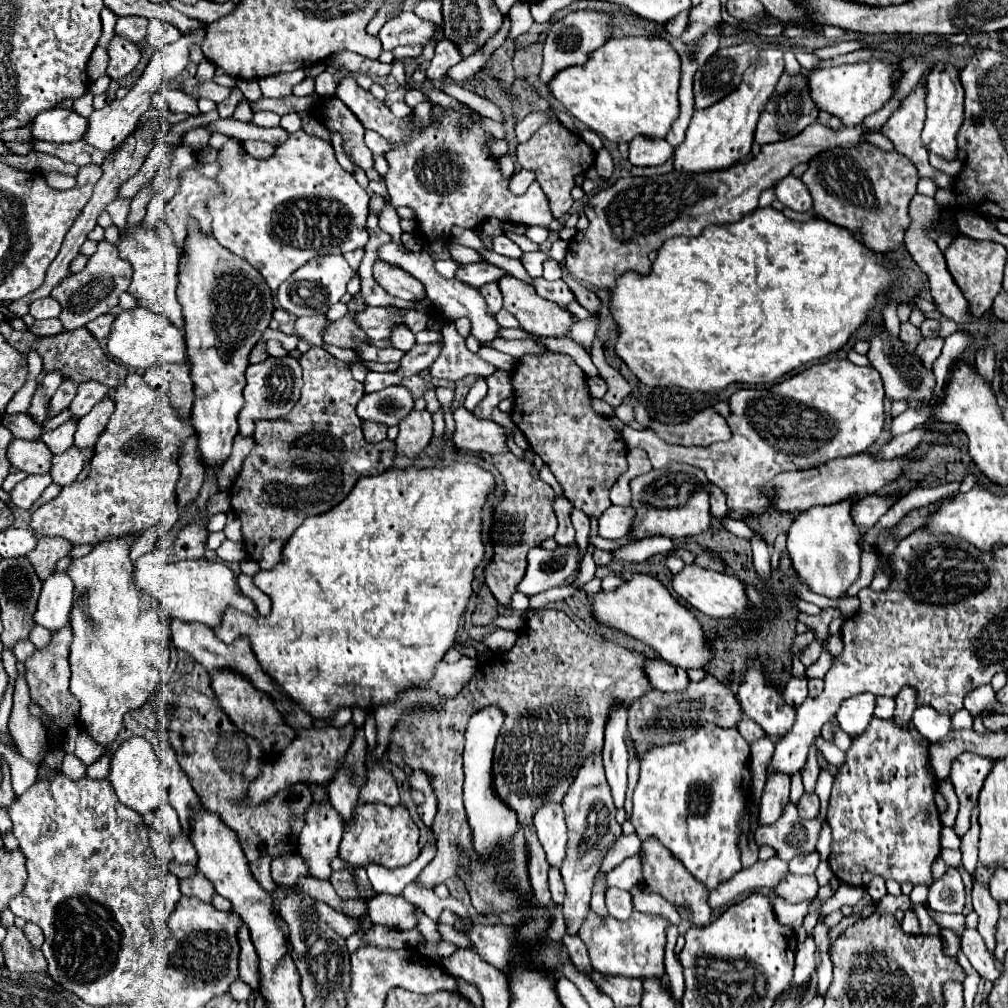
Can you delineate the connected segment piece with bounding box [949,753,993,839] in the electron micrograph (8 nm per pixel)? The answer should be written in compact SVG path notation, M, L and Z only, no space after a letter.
M963 753L955 759L955 763L951 763L949 781L953 783L953 789L959 799L959 815L955 821L955 833L959 839L969 831L971 811L977 803L977 795L991 767L993 767L993 761L971 753Z

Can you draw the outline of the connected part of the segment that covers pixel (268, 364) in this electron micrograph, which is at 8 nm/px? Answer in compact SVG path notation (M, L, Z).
M291 355L281 357L281 359L267 357L265 361L261 361L257 365L249 365L245 371L245 379L247 379L247 385L243 389L245 405L239 411L241 435L251 435L257 419L275 419L275 417L287 415L295 407L295 403L299 401L299 393L301 393L301 385L303 385L301 365Z

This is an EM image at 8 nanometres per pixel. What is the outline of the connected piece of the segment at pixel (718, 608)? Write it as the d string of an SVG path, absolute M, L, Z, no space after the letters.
M685 565L679 573L673 575L671 585L679 597L683 597L691 607L709 617L731 617L747 611L747 595L743 589L745 585L735 575L703 569L697 565Z

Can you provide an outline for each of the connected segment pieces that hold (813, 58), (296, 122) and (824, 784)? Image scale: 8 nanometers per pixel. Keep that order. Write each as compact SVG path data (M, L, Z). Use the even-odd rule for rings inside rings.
M797 49L797 51L795 51L795 55L797 55L799 65L801 65L805 71L815 69L815 67L819 65L819 57L817 57L817 55L813 55L813 53L807 53L807 51L803 51L803 49Z
M287 113L281 117L281 127L287 131L287 133L295 133L301 129L301 117L297 113Z
M823 767L821 773L819 773L819 781L817 781L817 789L815 793L819 795L820 810L817 818L824 822L826 820L828 803L829 803L829 791L831 791L831 785L833 785L833 775Z

